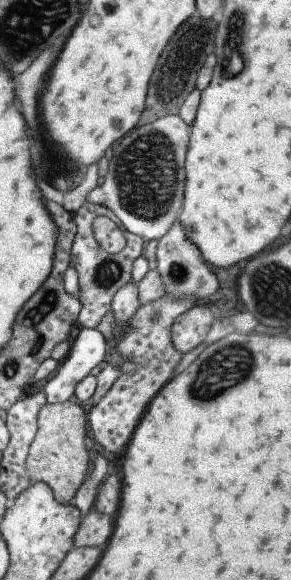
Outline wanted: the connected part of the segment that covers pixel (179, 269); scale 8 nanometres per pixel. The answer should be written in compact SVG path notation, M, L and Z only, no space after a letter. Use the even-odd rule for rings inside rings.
M179 218L165 238L158 241L158 245L158 270L161 272L167 293L174 295L177 299L196 297L199 303L202 303L218 292L220 282L216 276L217 270L208 264L200 247L187 235L185 224Z

